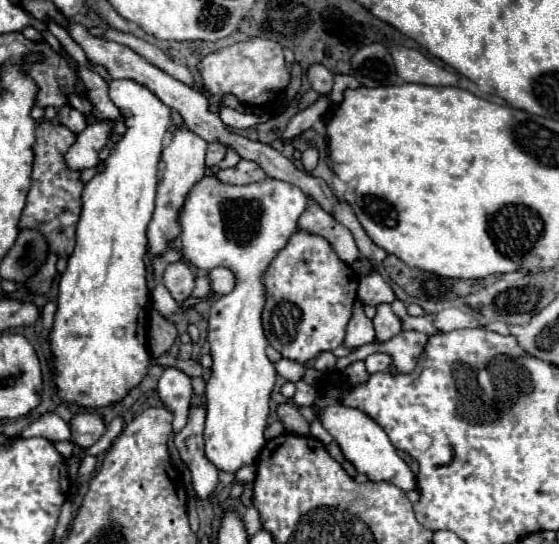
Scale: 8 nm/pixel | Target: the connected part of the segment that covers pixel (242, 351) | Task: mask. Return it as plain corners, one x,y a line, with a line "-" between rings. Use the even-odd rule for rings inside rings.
203,177
191,191
183,205
179,223
181,235
171,247
179,249
183,257
199,269
213,269
213,267
229,267
235,277
237,285
229,295
221,295
213,301
209,311
209,329
207,339
211,343
213,355
213,375
205,387
205,407
207,407
207,421
205,421
205,455
207,459
219,469
227,473
237,473
243,465
255,463
265,437
265,425
269,415
269,395
275,385
275,367
265,355
267,339
261,327
261,311
265,305
263,297
263,273
275,253
287,245
289,237
297,231
297,219
305,211
305,193
285,181
279,179
265,179
251,185
223,185
217,177

